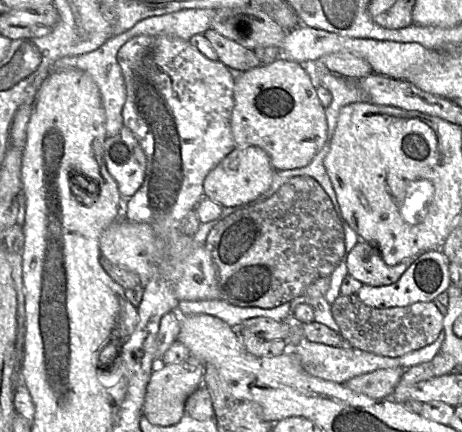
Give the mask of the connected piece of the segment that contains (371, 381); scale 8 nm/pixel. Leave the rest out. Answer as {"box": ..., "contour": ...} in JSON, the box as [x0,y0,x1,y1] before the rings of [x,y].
{"box":[344,369,406,398],"contour":[[[380,369],[370,373],[355,376],[344,384],[350,390],[371,398],[388,398],[399,383],[406,369]]]}

